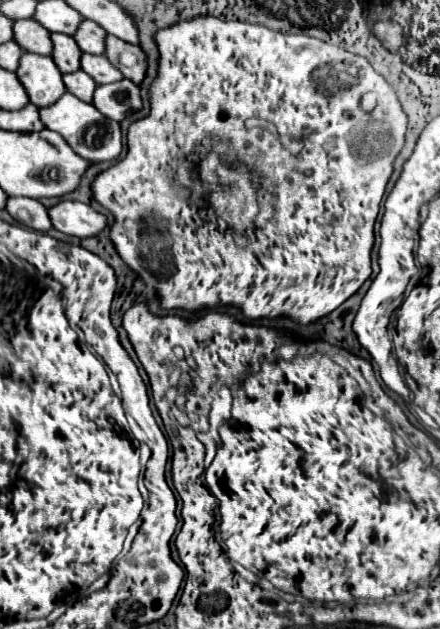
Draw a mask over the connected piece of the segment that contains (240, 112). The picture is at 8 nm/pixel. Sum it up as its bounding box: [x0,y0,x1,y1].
[90,16,408,326]

